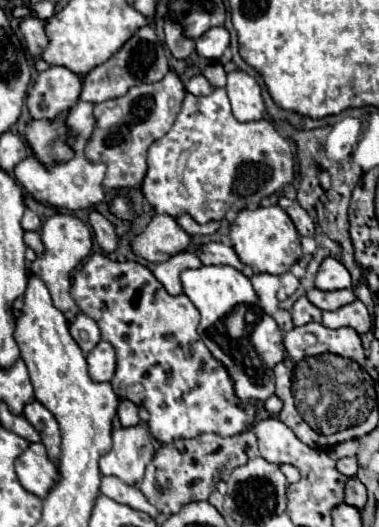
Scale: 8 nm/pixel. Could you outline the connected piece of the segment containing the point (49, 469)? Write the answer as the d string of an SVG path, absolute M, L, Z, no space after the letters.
M34 442L16 458L16 474L28 492L44 498L58 480L58 466L50 462L46 448Z

